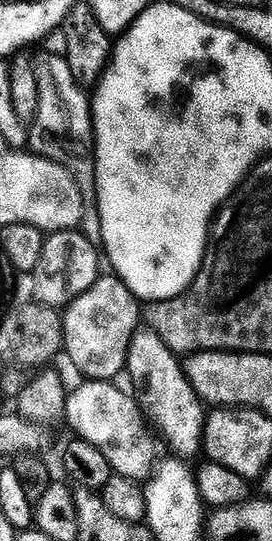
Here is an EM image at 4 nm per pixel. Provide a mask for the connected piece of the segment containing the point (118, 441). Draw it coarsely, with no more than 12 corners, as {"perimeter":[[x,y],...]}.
{"perimeter":[[83,381],[65,423],[112,472],[147,481],[155,439],[134,394]]}

